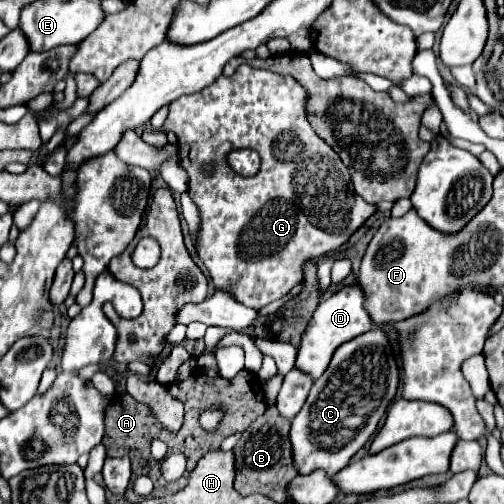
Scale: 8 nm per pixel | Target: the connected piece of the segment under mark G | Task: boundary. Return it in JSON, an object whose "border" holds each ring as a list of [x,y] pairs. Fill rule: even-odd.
{"border":[[[240,65],[232,77],[224,77],[222,75],[222,77],[216,79],[216,83],[204,87],[202,91],[192,93],[192,95],[182,95],[182,97],[178,97],[176,101],[172,101],[168,105],[170,107],[170,113],[168,113],[168,119],[164,121],[164,129],[166,131],[174,131],[176,137],[178,137],[178,157],[180,157],[180,165],[190,175],[188,195],[196,203],[198,213],[200,213],[200,231],[198,231],[198,239],[196,239],[198,257],[202,259],[202,263],[210,271],[210,277],[212,277],[216,289],[228,291],[238,303],[242,303],[246,307],[252,307],[252,309],[262,309],[268,303],[284,297],[294,285],[302,282],[302,277],[304,277],[302,267],[304,267],[306,261],[310,261],[314,257],[322,257],[322,255],[326,255],[326,253],[342,247],[344,243],[348,243],[348,239],[364,225],[364,221],[378,211],[376,205],[370,205],[362,197],[356,197],[356,193],[352,193],[352,189],[348,189],[348,197],[344,197],[344,169],[348,169],[348,167],[340,161],[338,153],[332,147],[328,147],[326,141],[322,141],[314,133],[314,129],[310,127],[310,123],[306,119],[306,103],[308,103],[308,93],[306,93],[306,89],[294,77],[290,77],[290,75],[278,75],[278,73],[272,73],[268,69],[254,69],[250,65]],[[236,149],[254,149],[254,151],[258,151],[262,163],[260,163],[260,171],[254,177],[242,177],[242,175],[234,173],[228,167],[226,155],[230,151],[236,151]],[[202,163],[214,163],[216,165],[216,173],[212,177],[206,177],[202,173],[202,169],[200,169]],[[254,215],[256,215],[256,231],[244,231],[244,227],[252,221]]]}

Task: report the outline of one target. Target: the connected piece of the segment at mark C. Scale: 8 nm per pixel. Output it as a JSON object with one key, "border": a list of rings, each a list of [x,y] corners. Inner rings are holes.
{"border":[[[370,329],[348,341],[348,345],[340,345],[324,371],[324,377],[314,381],[304,407],[292,419],[290,443],[298,475],[310,475],[316,469],[322,469],[332,477],[344,469],[352,455],[364,447],[376,431],[396,395],[398,383],[396,357],[392,355],[382,329]]]}

